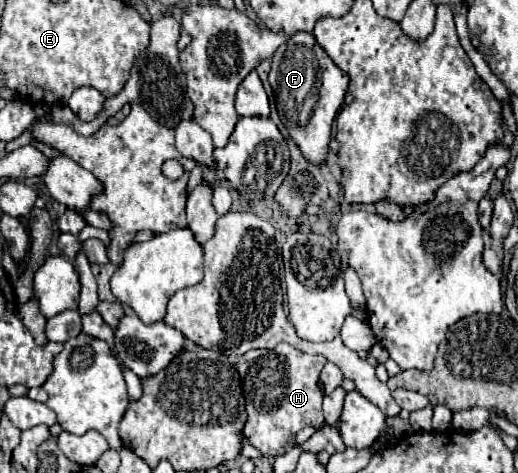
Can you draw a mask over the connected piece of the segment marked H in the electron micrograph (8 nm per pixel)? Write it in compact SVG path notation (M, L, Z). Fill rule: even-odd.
M279 343L273 349L249 351L239 359L237 371L243 381L247 405L247 423L243 427L247 443L257 447L265 457L275 457L293 447L295 433L305 425L323 427L319 373L325 363L327 359L323 355L303 353L287 343Z

